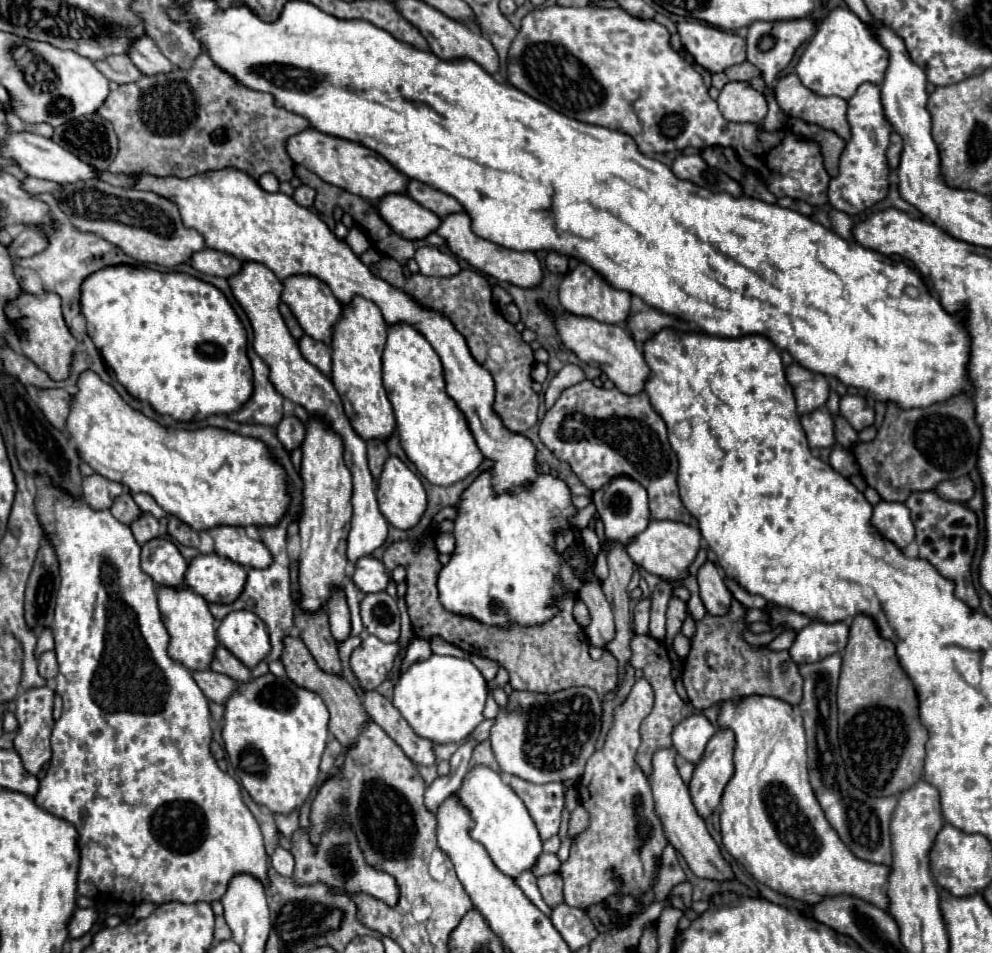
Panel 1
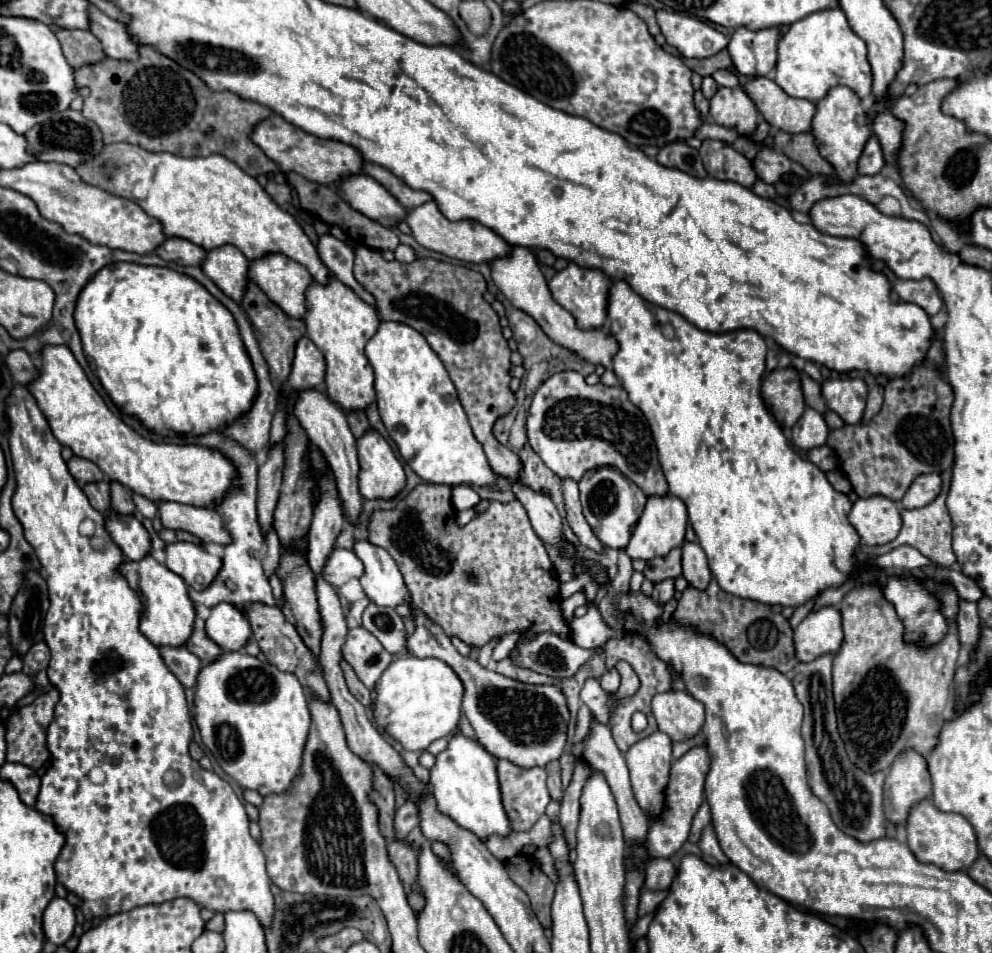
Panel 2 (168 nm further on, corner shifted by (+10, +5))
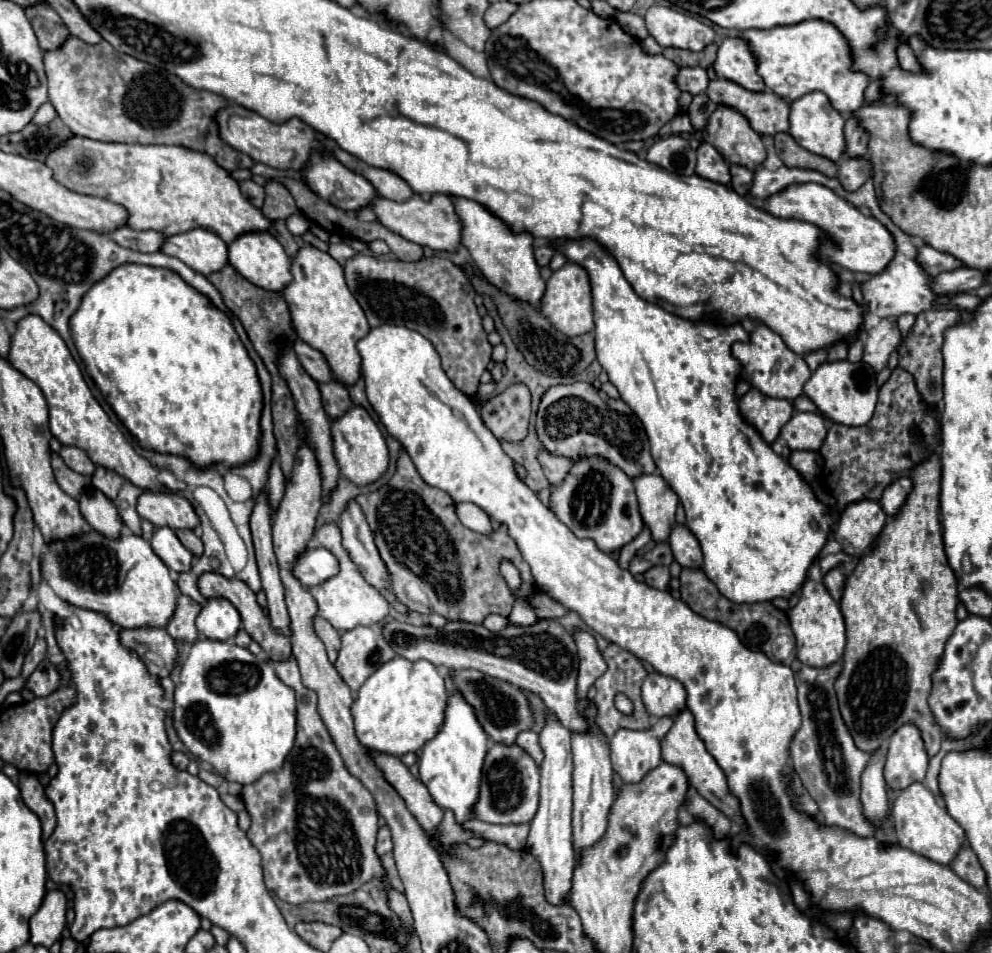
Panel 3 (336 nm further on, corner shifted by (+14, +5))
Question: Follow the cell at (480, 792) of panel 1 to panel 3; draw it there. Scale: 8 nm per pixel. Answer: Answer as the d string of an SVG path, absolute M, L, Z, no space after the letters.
M461 694L451 696L445 710L443 728L433 740L429 740L423 746L423 752L419 756L419 778L429 788L433 800L445 810L451 810L455 814L455 820L461 824L471 820L475 814L475 804L481 786L481 770L487 748L489 748L489 736L477 722L473 708L461 698Z

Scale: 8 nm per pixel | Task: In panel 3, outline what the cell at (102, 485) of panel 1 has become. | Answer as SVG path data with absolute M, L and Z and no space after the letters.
M63 446L59 454L61 454L61 458L65 460L65 464L67 464L71 470L75 470L75 472L79 472L79 474L83 474L83 476L91 476L91 474L95 472L95 464L89 460L89 456L87 456L81 448Z

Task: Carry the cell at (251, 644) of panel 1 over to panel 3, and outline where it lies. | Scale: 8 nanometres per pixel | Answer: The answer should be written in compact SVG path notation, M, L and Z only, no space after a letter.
M225 598L209 600L197 616L197 630L209 640L231 640L241 628L241 616Z

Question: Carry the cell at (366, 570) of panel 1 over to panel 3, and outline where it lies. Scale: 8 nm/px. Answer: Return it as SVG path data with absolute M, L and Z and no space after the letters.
M315 546L301 554L293 574L297 574L305 586L319 586L321 582L339 574L339 560L327 548Z

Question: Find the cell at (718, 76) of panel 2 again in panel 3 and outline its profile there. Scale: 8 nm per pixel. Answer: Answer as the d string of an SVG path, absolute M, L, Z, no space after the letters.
M681 68L677 74L677 86L683 92L691 92L693 96L705 92L709 86L707 70L705 68Z

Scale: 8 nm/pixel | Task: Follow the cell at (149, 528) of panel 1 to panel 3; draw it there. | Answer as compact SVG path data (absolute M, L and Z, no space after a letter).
M97 468L95 474L93 474L93 482L91 484L93 484L93 488L101 490L109 500L115 500L119 490L121 490L121 486L125 484L125 478L115 474L115 472L111 472L111 470L107 470L107 468Z

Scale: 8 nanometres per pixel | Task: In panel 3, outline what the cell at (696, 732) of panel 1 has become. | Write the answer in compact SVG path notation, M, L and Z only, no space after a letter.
M651 672L643 682L643 704L655 718L677 718L687 706L687 690L675 678Z

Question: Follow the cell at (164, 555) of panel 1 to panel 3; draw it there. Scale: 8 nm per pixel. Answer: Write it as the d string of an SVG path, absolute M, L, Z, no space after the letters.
M89 488L85 492L85 498L79 500L81 514L89 522L93 530L103 534L105 538L119 538L123 532L123 520L115 508L115 504L105 498L99 490Z

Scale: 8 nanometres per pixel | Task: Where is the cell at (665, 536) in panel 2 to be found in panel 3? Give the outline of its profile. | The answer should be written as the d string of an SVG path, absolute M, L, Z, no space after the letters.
M643 474L633 482L645 526L651 530L655 542L665 542L675 526L675 510L679 504L677 494L659 474Z

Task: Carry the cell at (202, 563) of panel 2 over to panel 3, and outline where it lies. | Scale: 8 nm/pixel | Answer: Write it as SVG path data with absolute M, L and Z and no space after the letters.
M159 528L153 534L151 546L155 550L155 554L175 572L191 572L191 562L193 562L193 554L179 542L179 538L175 536L175 532L171 528Z

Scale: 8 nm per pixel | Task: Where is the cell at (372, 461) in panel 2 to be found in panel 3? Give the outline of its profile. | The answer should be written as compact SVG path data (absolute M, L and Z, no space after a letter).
M353 406L345 416L341 416L339 420L333 420L331 434L333 434L333 442L335 442L333 444L335 458L339 462L343 478L353 482L355 486L367 486L367 484L379 480L387 472L389 450L387 450L385 438L365 408Z

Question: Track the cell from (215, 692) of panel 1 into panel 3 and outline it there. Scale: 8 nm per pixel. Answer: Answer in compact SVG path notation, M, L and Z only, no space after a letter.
M121 630L121 642L135 650L147 664L147 670L159 678L171 676L177 666L177 646L165 630Z

